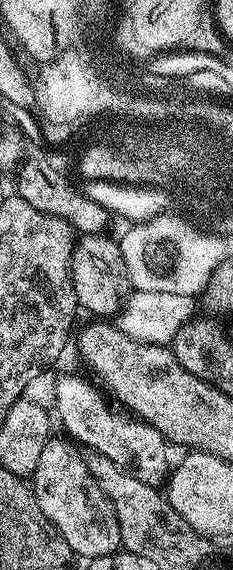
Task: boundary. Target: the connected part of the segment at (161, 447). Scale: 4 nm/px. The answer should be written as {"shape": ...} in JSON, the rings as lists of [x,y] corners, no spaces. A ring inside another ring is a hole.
{"shape":[[[77,375],[58,377],[57,384],[53,387],[52,410],[55,412],[56,422],[58,419],[65,426],[64,434],[82,448],[90,447],[90,452],[102,455],[116,467],[124,467],[139,481],[154,485],[164,484],[171,467],[170,444],[166,443],[159,429],[118,409],[100,390],[98,391],[87,380],[80,379]]]}

